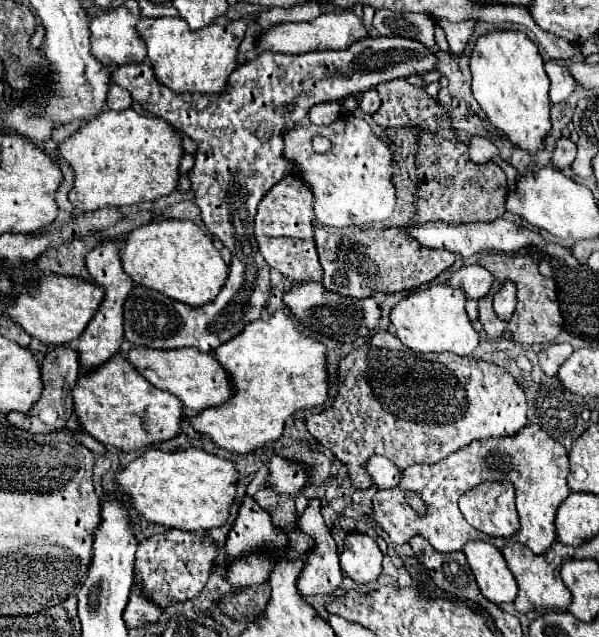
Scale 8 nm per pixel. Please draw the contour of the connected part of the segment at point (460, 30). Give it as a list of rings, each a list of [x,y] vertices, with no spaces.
[[[439,20],[439,26],[447,32],[447,40],[449,40],[449,46],[455,54],[463,52],[465,46],[467,46],[467,40],[469,36],[473,34],[473,26],[475,22],[467,20],[467,22],[459,22],[459,24],[453,24],[453,22],[445,22],[445,20]]]

